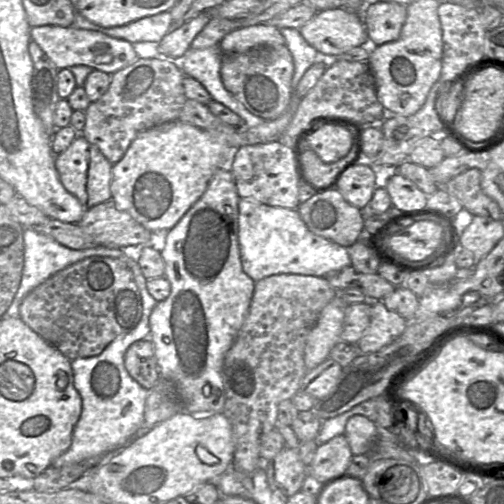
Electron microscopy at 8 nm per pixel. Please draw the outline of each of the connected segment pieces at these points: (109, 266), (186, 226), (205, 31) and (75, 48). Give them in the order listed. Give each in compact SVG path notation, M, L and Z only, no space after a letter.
M113 257L84 258L49 277L30 291L19 307L19 317L70 360L100 354L113 340L132 331L142 316L142 299L127 264Z
M224 168L218 169L211 178L203 195L183 215L180 221L169 230L165 247L161 251L161 255L165 261L164 276L170 283L171 292L165 300L157 303L150 315L150 340L153 342L155 347L155 354L160 376L172 381L175 384L183 401L183 409L191 414L215 414L223 411L225 404L225 385L223 373L225 356L234 344L245 322L254 293L255 281L243 271L241 264L240 247L238 241L238 203L240 198L241 197L237 192L234 177L231 171Z
M213 15L206 26L194 38L191 43L191 47L182 57L174 58L173 62L185 75L198 80L212 96L212 100L220 102L228 107L242 118L245 127L252 128L261 125L266 120L249 112L242 103L236 100L226 90L220 76L222 51L219 47L219 42L226 34L237 28L239 28L238 21Z
M43 25L31 27L30 36L31 40L39 45L58 69L86 65L113 74L131 65L139 58L131 42L113 38L99 31L80 29L73 26Z

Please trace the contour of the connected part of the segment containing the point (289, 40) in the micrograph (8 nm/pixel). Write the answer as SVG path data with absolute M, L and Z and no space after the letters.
M279 28L284 36L285 45L288 47L293 57L294 74L292 78L292 89L295 89L304 73L317 61L320 53L312 47L296 28Z

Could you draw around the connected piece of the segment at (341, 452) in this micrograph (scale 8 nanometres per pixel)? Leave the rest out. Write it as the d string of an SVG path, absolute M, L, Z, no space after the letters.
M344 434L320 443L308 468L308 474L323 483L346 477L352 452Z

